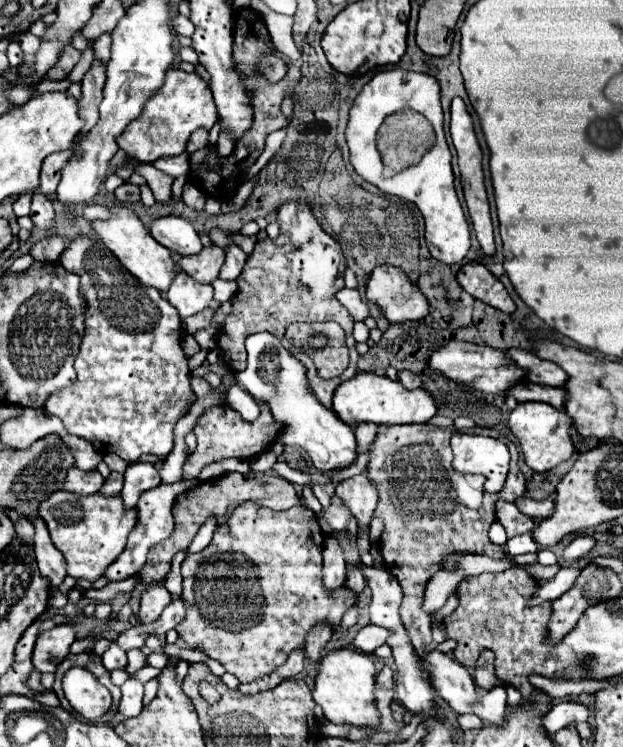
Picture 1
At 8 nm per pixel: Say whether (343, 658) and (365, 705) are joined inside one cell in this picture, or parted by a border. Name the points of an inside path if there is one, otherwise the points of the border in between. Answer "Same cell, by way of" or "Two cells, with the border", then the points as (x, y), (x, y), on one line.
Same cell, by way of (349, 686)

